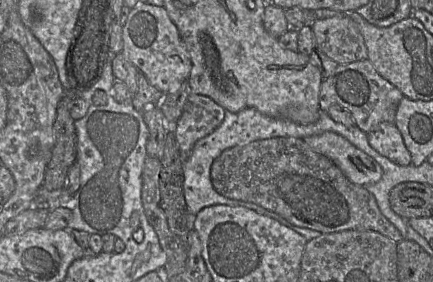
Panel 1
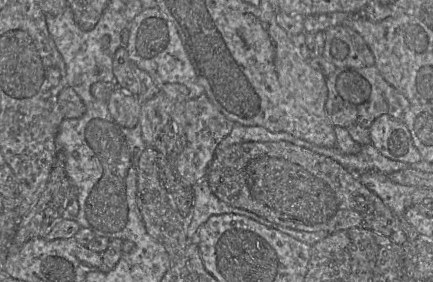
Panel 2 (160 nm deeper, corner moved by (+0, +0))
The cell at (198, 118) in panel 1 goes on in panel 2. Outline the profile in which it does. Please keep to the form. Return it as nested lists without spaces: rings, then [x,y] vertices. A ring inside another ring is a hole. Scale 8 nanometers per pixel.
[[[205,94],[190,99],[184,102],[184,104],[186,146],[181,154],[177,156],[176,167],[182,182],[192,187],[199,180],[207,177],[207,172],[215,157],[217,146],[230,134],[234,122],[220,112]]]

